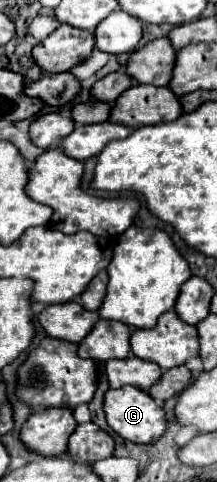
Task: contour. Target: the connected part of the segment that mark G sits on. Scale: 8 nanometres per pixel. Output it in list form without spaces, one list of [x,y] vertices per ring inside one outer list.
[[[124,385],[120,389],[108,389],[104,395],[104,413],[106,413],[106,423],[114,429],[114,433],[132,443],[150,443],[154,441],[154,437],[162,437],[166,429],[162,407],[154,403],[154,399],[150,399],[148,393],[134,389],[132,385]]]

